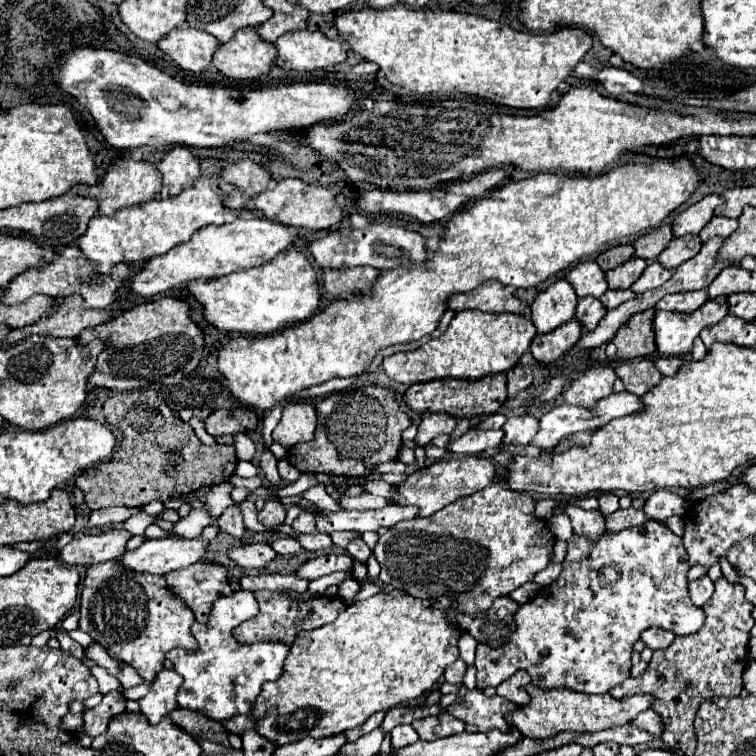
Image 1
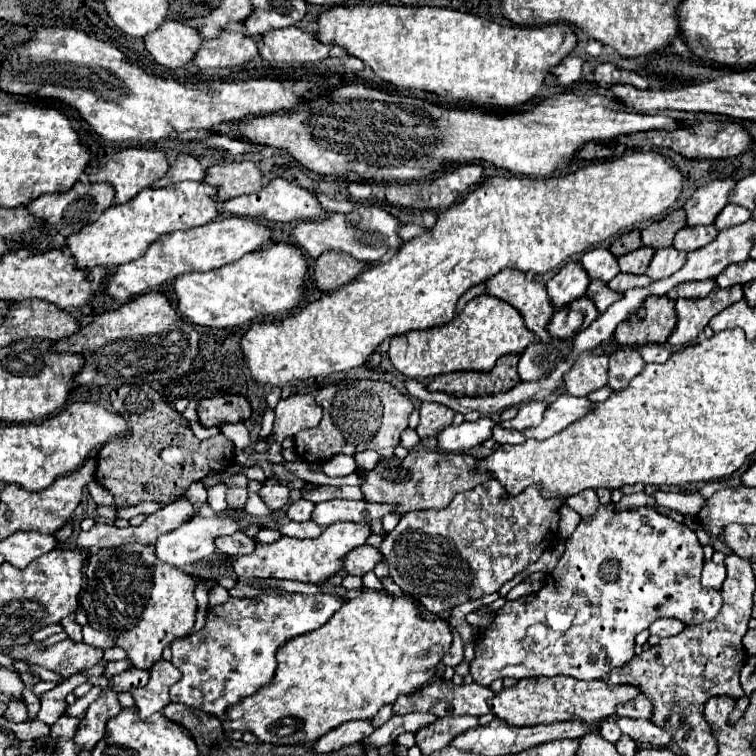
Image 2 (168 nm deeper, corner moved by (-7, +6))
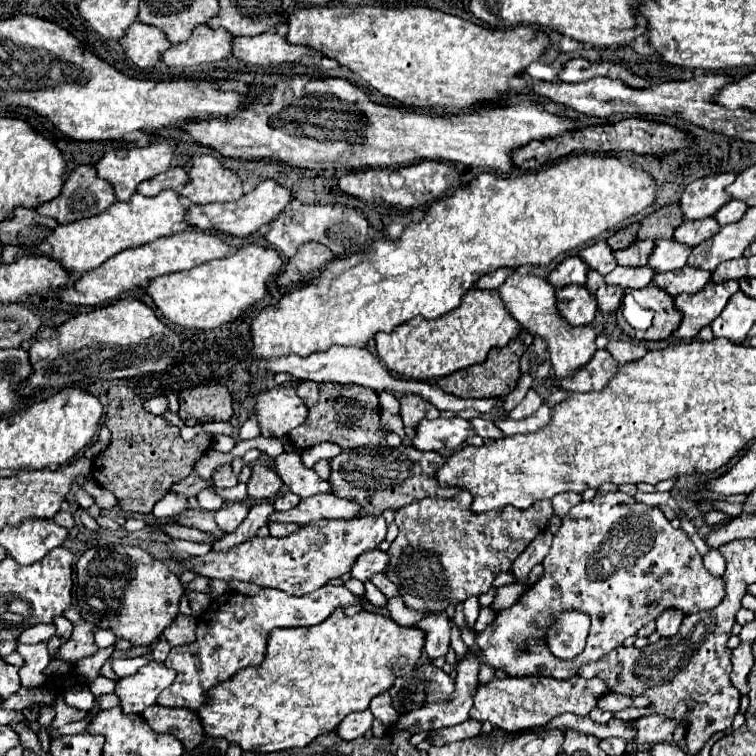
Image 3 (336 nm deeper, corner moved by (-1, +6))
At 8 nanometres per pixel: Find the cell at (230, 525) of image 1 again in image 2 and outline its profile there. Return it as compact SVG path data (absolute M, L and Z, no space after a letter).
M237 486L227 488L227 502L229 502L229 506L235 508L235 510L243 508L245 502L247 502L247 490L245 490L245 488L237 488Z

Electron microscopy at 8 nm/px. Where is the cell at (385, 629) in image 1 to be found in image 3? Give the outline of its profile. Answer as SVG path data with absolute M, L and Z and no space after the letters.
M337 608L327 620L323 620L321 624L317 626L311 626L311 628L277 628L269 634L269 642L267 642L267 654L265 654L265 660L259 668L245 668L241 670L237 676L233 676L231 680L215 686L209 690L209 702L207 706L199 708L199 718L203 722L203 728L205 728L205 734L207 736L223 736L227 738L229 742L237 742L243 750L253 750L253 752L279 752L279 750L289 750L289 748L297 748L297 746L307 746L311 740L315 740L315 736L321 736L321 734L327 734L327 732L333 732L339 722L351 714L351 712L361 712L361 710L367 710L369 708L369 702L371 698L379 696L379 694L385 694L389 692L389 688L395 684L395 680L399 676L405 676L409 672L415 670L421 654L423 654L423 638L425 638L425 632L421 628L403 628L399 626L395 620L391 620L389 616L385 614L377 614L377 612L369 612L369 610L361 610L357 612L355 616L345 616L343 614L343 608Z

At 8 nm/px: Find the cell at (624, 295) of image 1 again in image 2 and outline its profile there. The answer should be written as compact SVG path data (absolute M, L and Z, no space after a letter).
M619 272L607 286L609 286L611 290L615 290L615 292L625 292L625 290L629 290L629 288L649 286L649 284L651 284L651 280L649 280L649 276L645 276L645 274L635 276L635 274L623 274L623 272Z

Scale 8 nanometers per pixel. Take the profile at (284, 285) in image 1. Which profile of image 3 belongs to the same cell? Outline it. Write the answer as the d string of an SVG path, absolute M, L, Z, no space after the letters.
M249 244L227 258L159 276L149 282L147 294L169 322L185 329L210 330L234 322L255 302L261 302L267 296L267 280L277 276L281 268L283 260L273 248Z

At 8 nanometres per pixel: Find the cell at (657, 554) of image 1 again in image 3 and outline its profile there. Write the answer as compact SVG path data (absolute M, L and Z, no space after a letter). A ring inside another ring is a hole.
M623 492L615 494L597 494L589 502L581 502L571 508L571 512L563 518L561 530L555 534L549 554L543 560L543 576L511 606L505 610L499 610L495 614L495 620L475 636L475 650L467 650L467 654L457 664L457 684L455 694L447 702L435 702L423 708L417 708L413 712L405 712L399 716L399 720L393 724L393 728L407 730L411 734L447 728L461 724L469 718L469 710L473 704L475 688L479 686L479 668L481 664L489 664L495 670L503 670L507 676L551 676L551 678L571 678L577 674L577 670L589 662L595 662L603 658L607 652L619 648L625 638L635 636L637 630L653 620L663 610L675 608L683 614L697 614L703 610L715 608L723 596L725 586L721 578L711 576L703 568L703 560L695 548L695 544L689 540L689 536L683 530L677 530L671 526L671 522L663 516L663 512L655 506L645 506L633 500L633 496L627 496ZM567 610L587 612L591 624L589 638L585 650L571 658L563 660L551 654L547 648L545 634L551 628L551 616Z

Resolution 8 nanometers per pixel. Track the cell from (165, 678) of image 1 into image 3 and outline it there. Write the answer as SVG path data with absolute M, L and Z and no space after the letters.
M151 660L133 676L121 678L117 682L115 694L121 700L125 714L141 714L145 708L153 706L161 690L165 690L175 680L175 670L167 668L163 662Z

